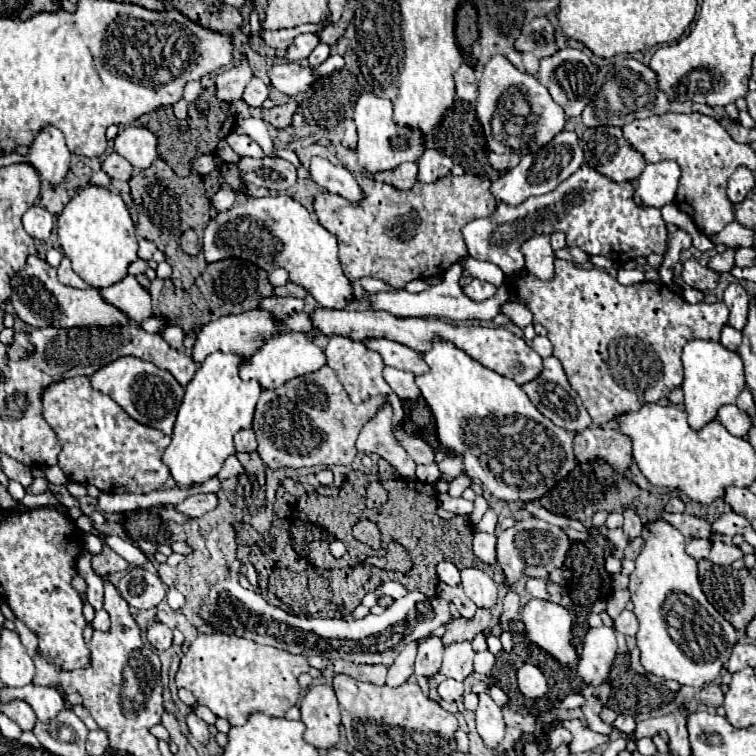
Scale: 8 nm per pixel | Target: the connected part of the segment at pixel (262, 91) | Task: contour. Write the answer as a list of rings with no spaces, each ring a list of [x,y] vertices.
[[[252,78],[252,82],[246,86],[246,90],[244,90],[244,102],[248,104],[248,106],[256,106],[256,108],[260,108],[262,106],[262,102],[268,98],[268,86],[260,80],[260,78]]]

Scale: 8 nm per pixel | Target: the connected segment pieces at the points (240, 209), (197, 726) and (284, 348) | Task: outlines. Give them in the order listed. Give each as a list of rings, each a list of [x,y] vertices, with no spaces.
[[[280,194],[280,196],[262,196],[254,198],[250,196],[246,204],[236,204],[234,208],[226,212],[218,212],[216,218],[212,218],[204,230],[204,256],[208,262],[218,262],[226,258],[242,258],[266,272],[272,272],[276,268],[284,268],[290,274],[290,282],[306,288],[318,304],[324,308],[344,308],[348,302],[352,302],[352,286],[350,280],[344,276],[340,262],[338,262],[338,244],[336,238],[314,220],[314,216],[294,198]]]
[[[190,712],[190,714],[186,716],[186,724],[188,724],[190,734],[192,734],[198,742],[202,742],[202,744],[206,744],[206,742],[208,742],[210,732],[208,732],[208,726],[206,726],[206,722],[204,722],[204,720],[200,720],[194,712]]]
[[[292,332],[288,336],[280,336],[280,338],[272,340],[272,344],[266,344],[260,352],[252,354],[248,358],[248,364],[244,364],[244,368],[240,368],[240,378],[242,380],[254,378],[262,384],[262,388],[278,388],[292,378],[318,372],[322,366],[326,366],[326,354],[322,352],[322,348],[318,348],[312,342],[312,338]]]

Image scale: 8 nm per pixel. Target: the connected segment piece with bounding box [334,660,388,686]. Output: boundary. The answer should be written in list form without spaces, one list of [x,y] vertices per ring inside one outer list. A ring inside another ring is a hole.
[[[336,660],[334,662],[334,672],[346,674],[346,676],[350,676],[354,680],[360,680],[360,682],[370,682],[370,684],[376,684],[376,686],[384,686],[388,666],[356,666],[356,664],[346,662],[346,660]]]

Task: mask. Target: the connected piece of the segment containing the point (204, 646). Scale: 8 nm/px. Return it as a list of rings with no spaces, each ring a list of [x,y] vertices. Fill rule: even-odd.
[[[198,634],[188,652],[180,660],[180,668],[176,674],[176,686],[186,688],[194,694],[196,702],[210,708],[218,718],[226,718],[230,726],[242,726],[250,712],[264,712],[268,716],[284,716],[288,708],[292,708],[300,698],[300,686],[296,678],[302,672],[308,672],[310,664],[304,656],[292,656],[284,650],[272,646],[260,646],[252,640],[224,636],[224,634]]]

